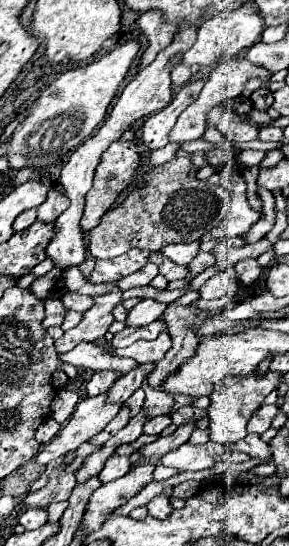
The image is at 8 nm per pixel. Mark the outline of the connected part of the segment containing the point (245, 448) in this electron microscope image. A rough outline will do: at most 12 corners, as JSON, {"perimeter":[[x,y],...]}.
{"perimeter":[[247,434],[231,450],[247,452],[251,458],[269,460],[269,444],[259,434]]}

